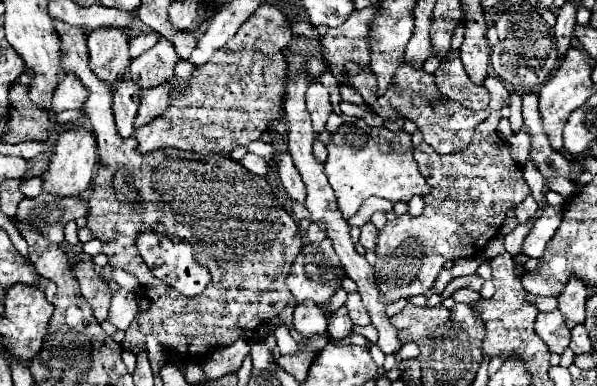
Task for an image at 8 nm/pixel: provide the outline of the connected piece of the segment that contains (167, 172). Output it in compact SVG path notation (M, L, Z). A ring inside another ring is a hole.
M54 21L58 37L62 41L62 67L66 73L76 75L82 85L88 89L88 99L84 101L84 113L88 115L96 139L98 139L99 167L90 199L88 199L88 229L96 239L102 241L102 253L108 255L108 265L112 267L122 267L130 275L134 275L140 283L138 293L142 293L148 301L150 307L146 311L140 311L130 327L126 329L126 337L122 341L122 349L132 351L138 355L140 351L146 351L144 337L154 335L158 343L172 355L178 363L204 363L204 357L212 355L218 347L228 347L236 339L246 339L246 341L262 341L268 335L274 335L278 327L286 327L292 331L293 313L296 301L292 293L286 287L286 277L292 261L302 249L302 237L298 223L294 221L292 215L288 215L276 201L270 183L266 177L258 177L254 173L248 173L238 161L232 159L216 159L216 157L203 157L194 152L183 152L174 148L163 148L150 153L150 155L140 155L137 150L138 142L136 138L124 139L116 128L114 121L114 111L112 111L112 87L98 79L88 61L88 47L86 47L86 33L84 29L68 27L62 21ZM120 171L124 181L132 185L136 191L138 199L136 201L118 201L118 193L112 185L114 173ZM138 231L156 231L162 235L168 235L174 241L186 241L194 247L196 259L200 265L210 269L210 283L200 295L194 297L184 297L182 293L176 293L176 289L156 281L152 271L144 265L138 247L136 247L136 233Z

